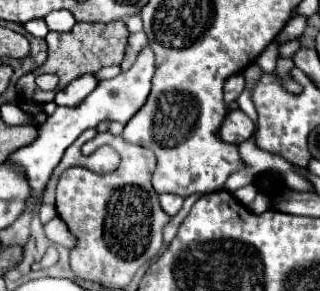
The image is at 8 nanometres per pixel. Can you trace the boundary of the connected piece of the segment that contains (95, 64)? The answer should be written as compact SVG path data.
M112 21L112 23L76 23L72 31L68 33L48 33L46 35L46 43L48 43L48 59L42 67L38 67L36 71L22 75L22 79L18 79L18 93L24 99L34 99L36 103L44 105L48 101L54 101L56 91L40 91L34 83L34 79L42 73L56 73L60 77L58 89L64 89L70 81L78 79L84 73L96 73L102 67L108 65L120 65L122 57L124 57L124 49L128 43L128 29L124 21Z

